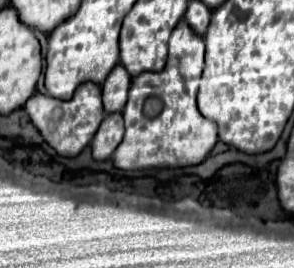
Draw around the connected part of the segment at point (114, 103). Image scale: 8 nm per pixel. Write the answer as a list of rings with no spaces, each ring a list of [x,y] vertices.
[[[121,63],[115,65],[113,71],[107,75],[107,79],[101,85],[101,89],[103,89],[103,107],[105,107],[107,113],[123,111],[125,101],[127,101],[129,85],[131,85],[131,75],[127,73],[127,69]]]

